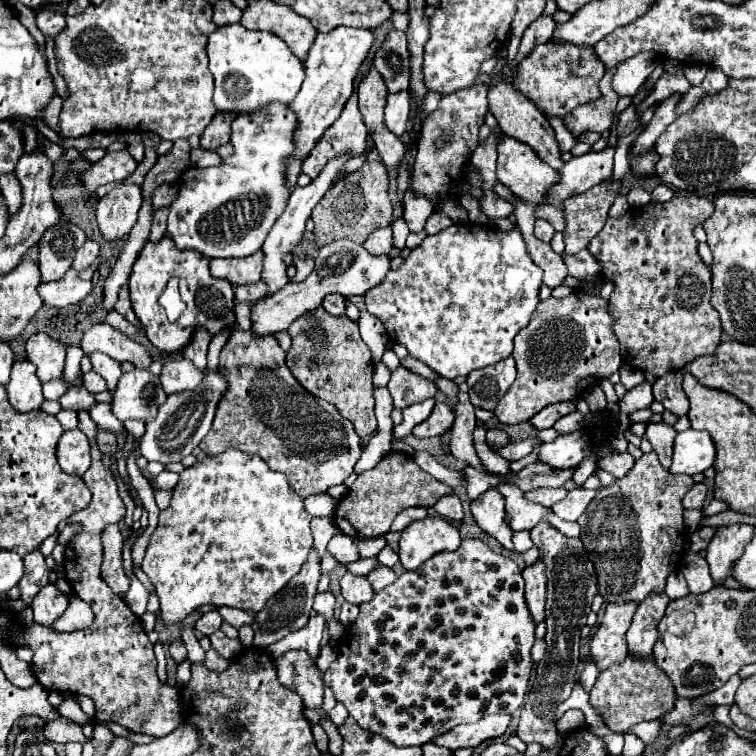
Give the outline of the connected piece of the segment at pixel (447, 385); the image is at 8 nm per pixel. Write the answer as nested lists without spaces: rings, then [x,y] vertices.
[[[439,376],[435,383],[439,390],[444,392],[449,398],[453,407],[455,407],[458,403],[458,393],[459,387],[452,380],[446,379],[444,377]]]

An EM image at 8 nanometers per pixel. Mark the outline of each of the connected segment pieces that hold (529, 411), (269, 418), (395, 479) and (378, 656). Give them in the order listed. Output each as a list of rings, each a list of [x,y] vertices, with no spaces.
[[[576,289],[564,299],[540,301],[528,327],[514,339],[512,357],[518,377],[508,393],[498,401],[494,415],[500,423],[514,425],[530,421],[552,403],[582,397],[592,385],[620,369],[620,345],[612,333],[608,301]]]
[[[236,331],[224,345],[220,353],[220,369],[228,381],[226,397],[218,403],[218,413],[214,417],[210,433],[204,437],[200,449],[208,455],[218,455],[230,447],[260,455],[272,471],[286,473],[290,485],[300,497],[326,493],[332,485],[342,485],[352,473],[360,459],[362,443],[354,433],[354,427],[344,419],[338,409],[322,399],[310,395],[294,379],[284,361],[284,351],[274,337],[254,339],[250,331]]]
[[[388,453],[374,469],[358,475],[348,495],[338,503],[334,521],[342,533],[354,539],[380,537],[390,531],[394,517],[406,507],[434,507],[444,495],[454,495],[454,489],[440,483],[422,471],[406,453]]]
[[[464,539],[456,551],[438,553],[438,557],[426,561],[426,565],[422,565],[422,569],[418,569],[414,573],[406,571],[392,585],[374,593],[370,603],[360,605],[360,615],[356,617],[356,621],[350,627],[346,627],[344,635],[336,643],[338,659],[324,673],[324,685],[334,691],[336,701],[340,701],[348,709],[348,713],[358,721],[358,725],[362,729],[366,729],[374,735],[386,737],[396,747],[422,747],[424,743],[434,741],[434,737],[450,731],[452,727],[456,727],[460,723],[478,721],[484,715],[494,715],[494,713],[512,715],[516,709],[522,707],[526,691],[528,691],[528,681],[532,675],[532,665],[534,665],[532,657],[530,657],[530,649],[534,645],[534,629],[536,629],[536,625],[534,625],[534,621],[530,621],[530,611],[526,609],[526,601],[522,597],[520,567],[512,559],[490,551],[486,543],[482,543],[478,539]]]

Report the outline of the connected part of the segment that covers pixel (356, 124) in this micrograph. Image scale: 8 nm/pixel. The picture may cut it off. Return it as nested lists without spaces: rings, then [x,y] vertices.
[[[354,93],[338,121],[330,129],[326,129],[316,147],[310,151],[306,163],[302,163],[302,173],[314,179],[320,175],[328,159],[334,159],[338,155],[360,157],[366,155],[368,151],[370,149],[366,143],[366,125],[358,109],[358,97]]]

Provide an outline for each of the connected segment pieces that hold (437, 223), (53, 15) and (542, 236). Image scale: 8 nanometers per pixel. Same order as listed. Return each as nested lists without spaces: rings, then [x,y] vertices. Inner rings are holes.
[[[432,213],[432,215],[428,217],[428,221],[426,221],[424,231],[426,231],[428,235],[434,235],[434,233],[440,233],[442,229],[446,229],[450,223],[452,223],[452,219],[446,217],[444,213]]]
[[[44,9],[38,11],[36,23],[38,23],[40,31],[42,31],[46,37],[56,37],[56,35],[66,27],[64,13],[58,13],[58,11],[44,11]]]
[[[536,219],[536,223],[534,223],[534,235],[536,235],[540,241],[550,243],[550,239],[552,239],[554,233],[556,233],[556,231],[554,231],[554,227],[552,227],[548,221]]]

